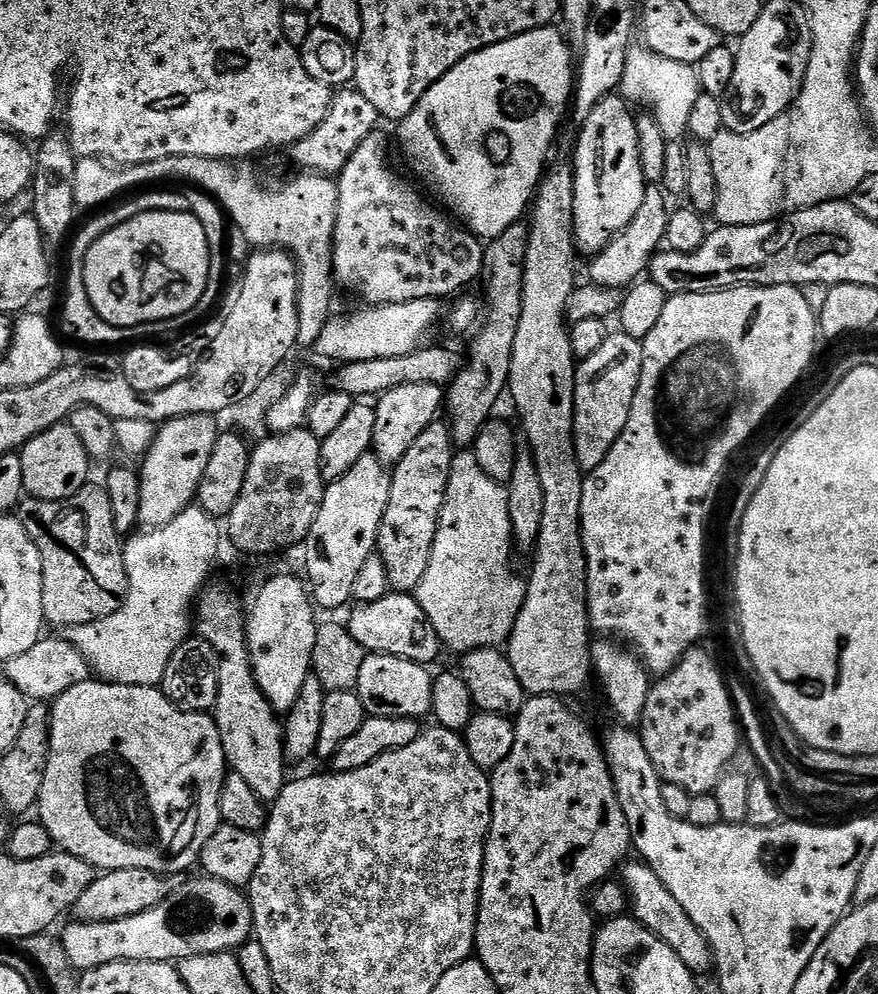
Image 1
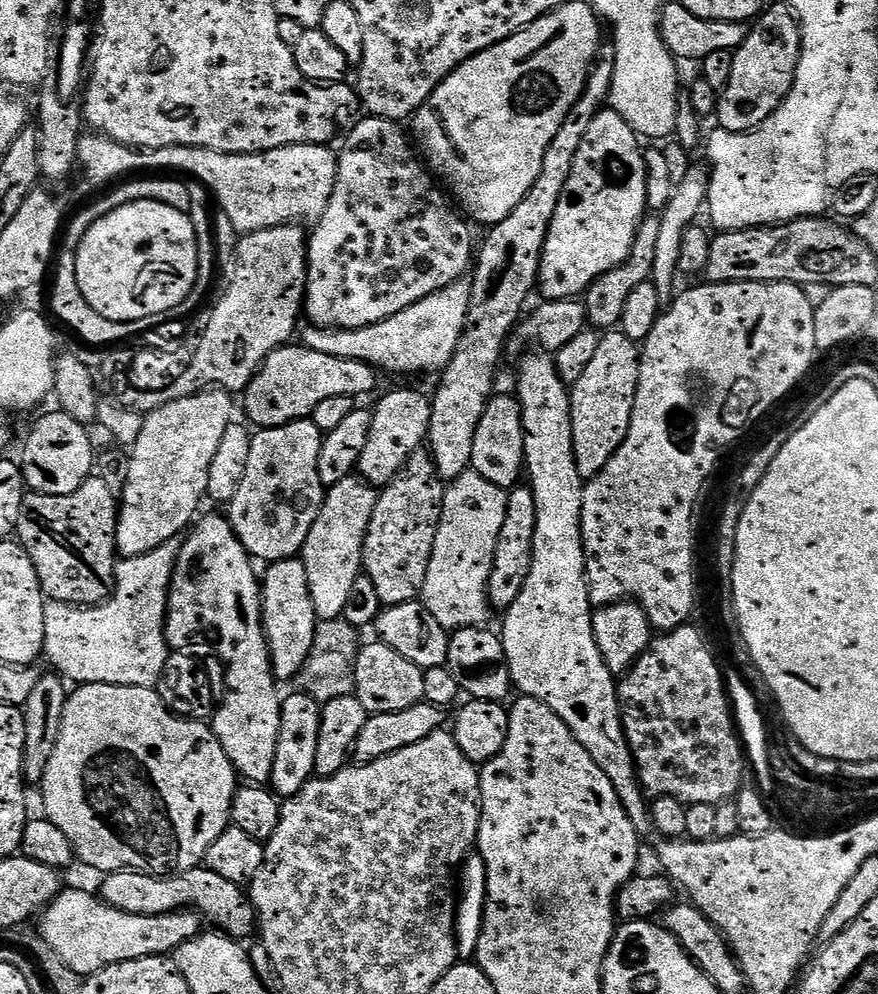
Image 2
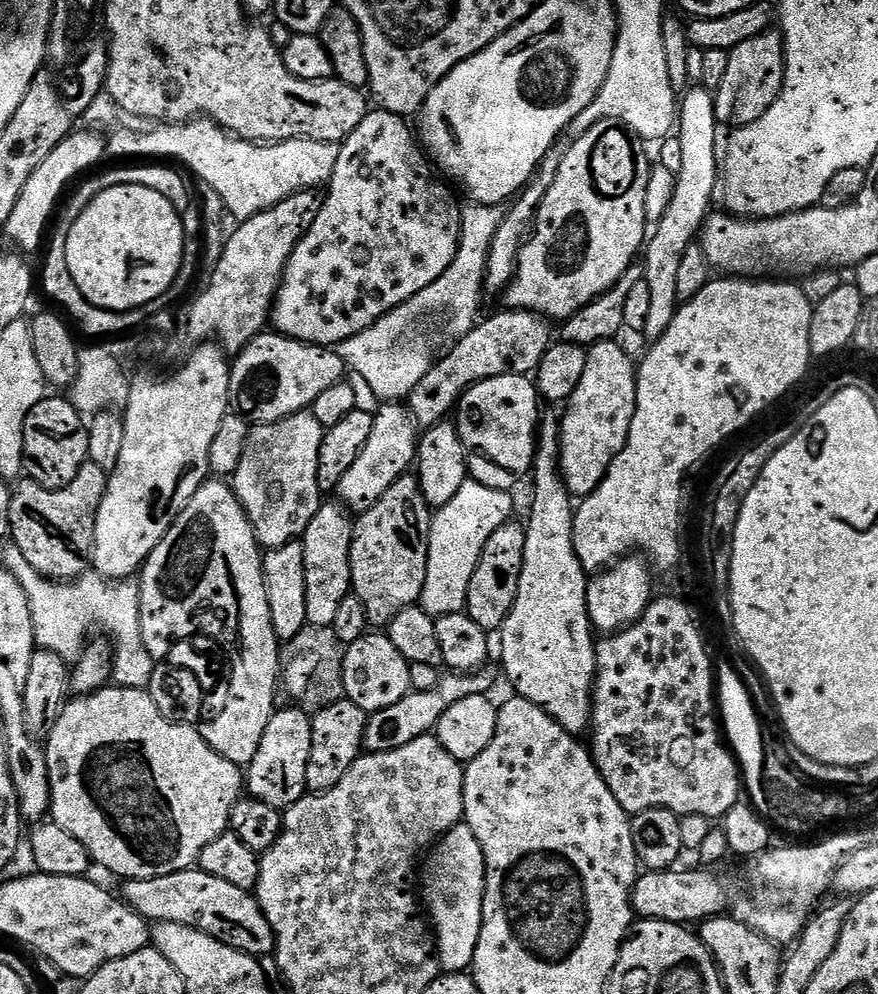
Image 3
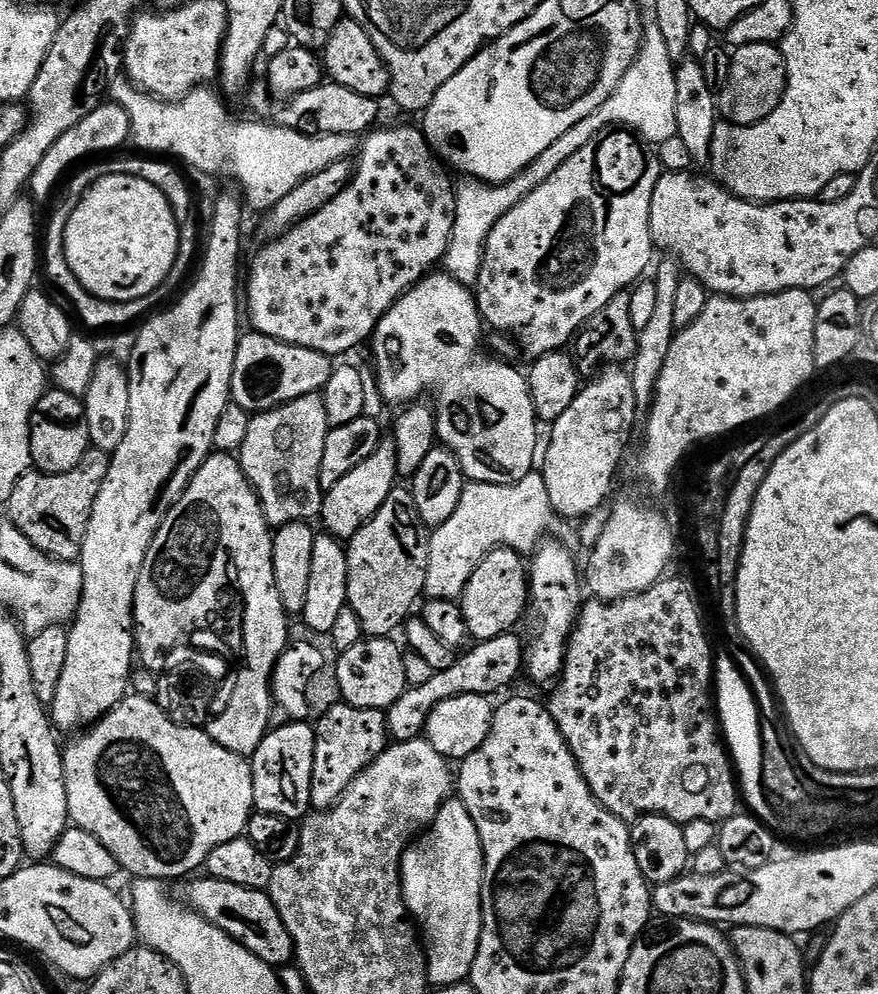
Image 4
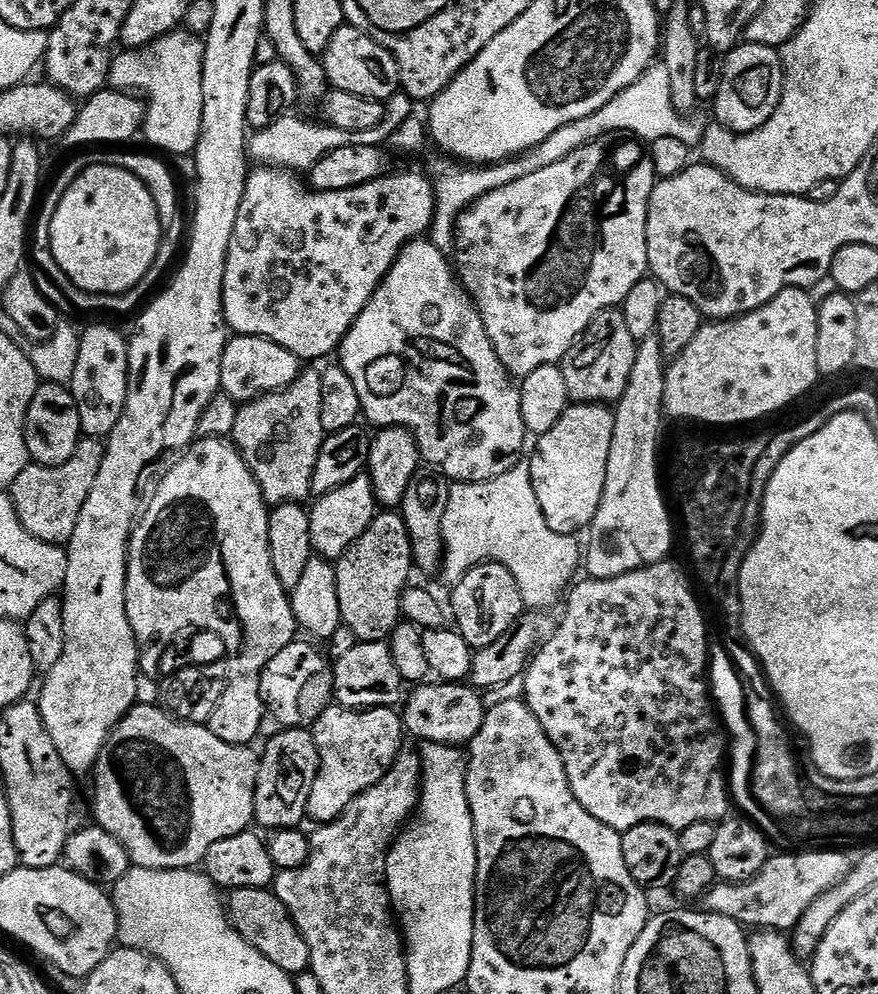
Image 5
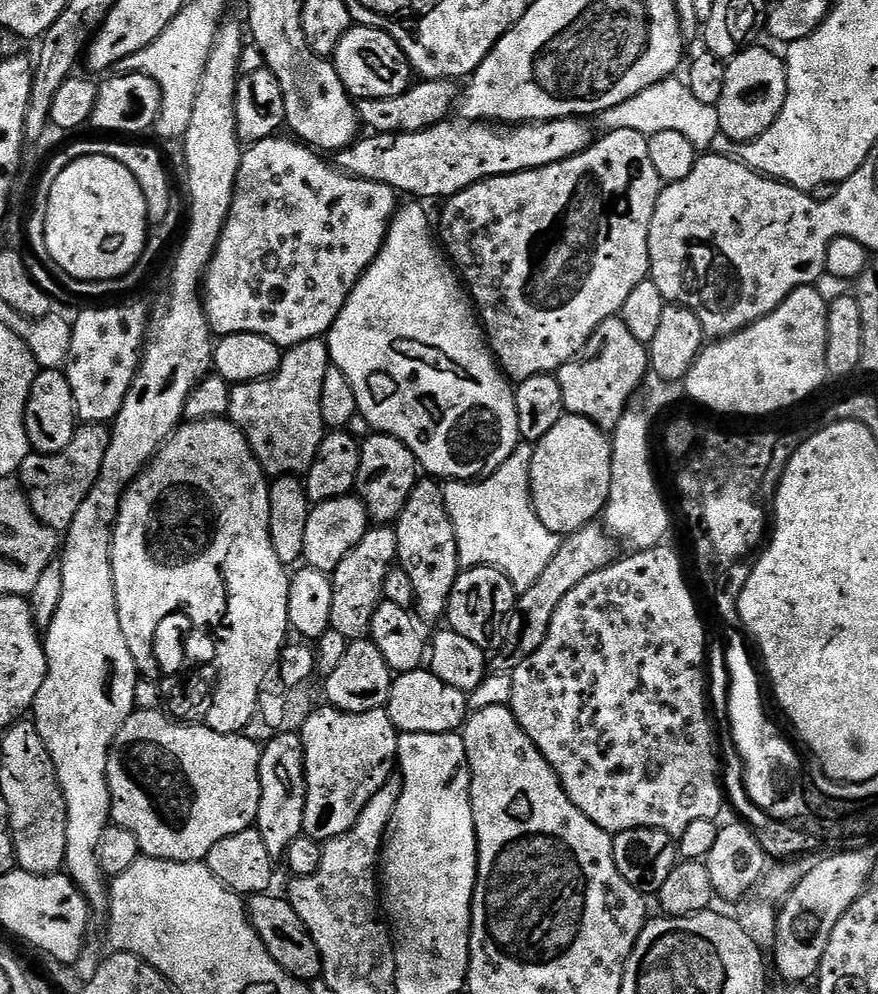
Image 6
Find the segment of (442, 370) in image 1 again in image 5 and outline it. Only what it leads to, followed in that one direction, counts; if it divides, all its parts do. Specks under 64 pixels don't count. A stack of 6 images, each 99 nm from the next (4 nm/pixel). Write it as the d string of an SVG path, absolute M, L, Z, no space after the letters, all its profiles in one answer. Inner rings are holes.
M233 335L228 341L222 360L220 387L223 395L234 398L236 403L248 404L271 392L289 388L302 371L302 361L278 342L257 336Z

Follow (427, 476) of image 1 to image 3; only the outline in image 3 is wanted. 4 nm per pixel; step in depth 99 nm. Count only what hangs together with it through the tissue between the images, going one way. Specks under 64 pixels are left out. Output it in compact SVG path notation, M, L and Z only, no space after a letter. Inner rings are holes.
M405 474L364 512L359 513L352 529L352 550L350 552L350 572L352 574L352 592L366 606L366 618L369 625L387 626L402 610L419 605L422 586L426 586L426 566L428 565L428 547L432 529L433 509L429 508L420 489L420 481L415 475Z

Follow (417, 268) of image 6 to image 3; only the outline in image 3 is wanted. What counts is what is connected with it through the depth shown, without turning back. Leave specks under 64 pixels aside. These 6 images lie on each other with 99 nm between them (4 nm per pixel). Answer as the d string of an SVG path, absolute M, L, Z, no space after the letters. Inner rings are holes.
M528 376L486 378L464 391L454 412L454 423L468 452L471 479L494 490L512 492L515 484L531 473L536 463L539 403L536 385Z

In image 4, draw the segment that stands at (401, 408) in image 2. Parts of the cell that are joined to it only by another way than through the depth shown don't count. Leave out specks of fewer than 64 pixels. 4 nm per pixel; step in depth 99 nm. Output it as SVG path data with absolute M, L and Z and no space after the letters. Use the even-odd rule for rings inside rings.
M381 439L379 446L362 462L362 466L354 466L346 478L334 482L332 488L324 492L324 501L320 507L319 523L324 523L323 531L336 537L341 542L351 540L354 534L368 519L386 502L392 489L397 487L398 473L396 471L396 446L391 439Z

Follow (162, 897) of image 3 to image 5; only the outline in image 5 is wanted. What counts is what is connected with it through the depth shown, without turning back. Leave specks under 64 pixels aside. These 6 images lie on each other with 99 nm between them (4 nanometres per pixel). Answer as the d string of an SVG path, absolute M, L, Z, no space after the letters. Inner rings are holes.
M238 888L229 891L226 896L226 911L244 941L266 958L270 958L270 962L274 962L278 970L295 978L301 972L311 969L310 946L306 946L302 930L298 930L298 926L290 918L290 910L286 910L275 891L267 888Z

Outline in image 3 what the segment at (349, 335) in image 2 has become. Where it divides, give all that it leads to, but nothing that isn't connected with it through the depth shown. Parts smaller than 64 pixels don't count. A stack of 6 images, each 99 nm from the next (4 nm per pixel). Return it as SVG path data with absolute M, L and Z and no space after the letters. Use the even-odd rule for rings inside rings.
M469 203L460 214L460 241L454 262L426 290L418 290L414 298L410 298L405 304L399 304L394 310L390 310L378 322L371 324L366 330L354 334L354 338L346 338L342 343L335 345L336 355L342 358L342 362L349 369L352 368L358 375L364 379L364 384L377 396L380 402L404 402L407 401L408 395L426 378L426 374L432 369L434 355L432 356L432 340L424 332L412 332L412 327L419 320L424 320L427 316L432 316L435 312L445 312L448 315L448 332L452 338L459 338L470 334L470 330L478 322L480 312L480 295L485 295L484 272L488 268L488 255L490 246L494 242L494 234L498 234L498 226L502 226L504 221L505 209L494 204Z

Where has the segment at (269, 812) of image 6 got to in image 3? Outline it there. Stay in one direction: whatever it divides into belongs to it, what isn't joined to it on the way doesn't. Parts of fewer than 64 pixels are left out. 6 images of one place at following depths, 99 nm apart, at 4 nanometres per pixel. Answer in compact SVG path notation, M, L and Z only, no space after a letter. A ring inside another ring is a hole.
M299 706L281 707L270 718L260 753L246 768L246 792L256 800L286 810L308 792L306 768L312 749L312 716Z

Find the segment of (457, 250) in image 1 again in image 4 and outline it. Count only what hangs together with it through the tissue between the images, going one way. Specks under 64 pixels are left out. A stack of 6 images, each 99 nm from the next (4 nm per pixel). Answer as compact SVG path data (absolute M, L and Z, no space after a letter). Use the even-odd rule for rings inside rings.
M419 127L416 128L404 128L401 132L380 132L377 136L369 135L367 139L368 141L361 143L358 148L358 157L360 156L360 165L357 163L355 165L352 181L350 181L342 190L342 194L338 194L338 198L334 198L330 202L326 202L322 206L322 210L318 210L314 213L313 216L307 216L303 222L300 224L295 224L293 228L288 229L287 232L277 235L275 238L272 238L272 241L269 242L268 245L265 246L264 249L261 250L260 253L257 254L256 257L252 260L252 269L248 272L248 304L246 300L246 320L248 320L252 325L250 325L251 331L260 332L264 336L269 336L270 338L274 338L275 340L281 340L282 342L286 342L287 344L297 344L298 346L302 346L303 348L309 348L310 350L314 350L315 352L321 352L323 356L327 356L329 358L340 358L336 356L340 356L343 352L348 352L351 348L356 348L360 343L367 341L369 337L371 337L372 333L376 331L376 326L383 316L388 313L391 308L398 303L398 301L405 296L406 293L409 292L412 287L419 282L419 280L424 279L425 276L429 275L443 261L444 256L448 253L448 243L450 242L450 234L454 230L454 206L456 205L456 190L454 187L454 180L451 180L450 177L447 176L444 171L446 171L445 165L441 163L438 159L435 152L433 152L432 147L428 144L428 139L424 136L423 131Z

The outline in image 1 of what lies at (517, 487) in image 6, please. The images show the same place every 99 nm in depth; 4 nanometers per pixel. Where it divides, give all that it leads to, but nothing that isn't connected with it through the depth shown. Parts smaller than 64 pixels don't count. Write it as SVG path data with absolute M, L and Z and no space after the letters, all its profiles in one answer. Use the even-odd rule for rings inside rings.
M461 451L452 461L452 473L436 527L430 566L426 566L426 575L422 577L422 582L418 582L414 593L445 649L453 648L457 654L465 654L475 648L499 649L507 645L528 590L527 579L512 569L512 552L514 541L505 485L485 474L482 466L478 466L475 451Z

